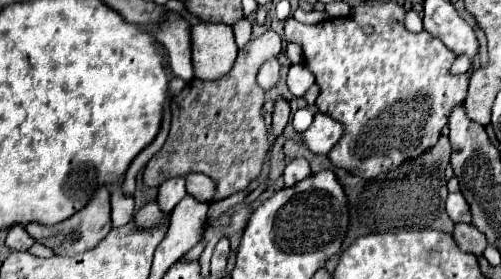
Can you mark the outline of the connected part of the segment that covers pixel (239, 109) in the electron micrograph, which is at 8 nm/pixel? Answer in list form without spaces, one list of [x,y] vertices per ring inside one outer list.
[[[265,31],[249,41],[237,55],[233,69],[215,81],[191,79],[187,87],[171,99],[171,131],[159,153],[155,153],[143,171],[147,187],[159,187],[171,177],[203,173],[217,183],[215,201],[245,189],[261,171],[269,151],[269,131],[263,123],[265,91],[255,83],[259,67],[281,53],[281,37]]]

